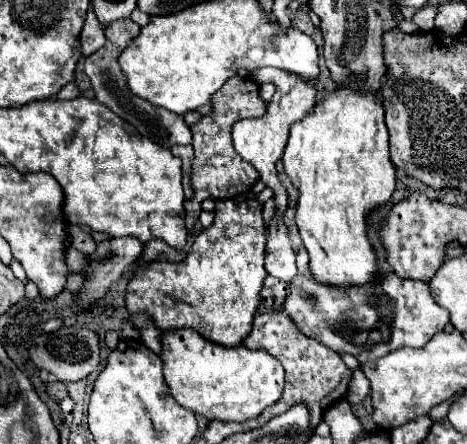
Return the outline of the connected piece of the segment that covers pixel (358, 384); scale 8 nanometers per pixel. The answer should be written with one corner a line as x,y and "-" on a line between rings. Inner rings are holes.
361,367
357,368
353,374
349,383
347,392
347,400
350,404
362,404
370,392
370,386
368,386
368,379
362,372

